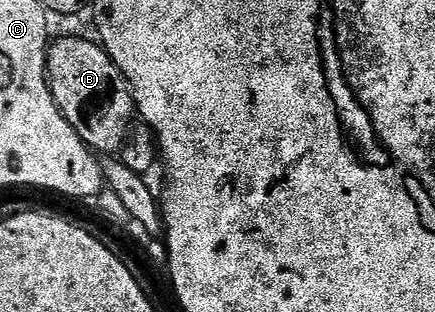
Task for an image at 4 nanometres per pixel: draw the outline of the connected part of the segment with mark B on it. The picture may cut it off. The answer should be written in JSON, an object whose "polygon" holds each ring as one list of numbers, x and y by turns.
{"polygon":[[61,39,54,47,52,44,45,57,45,80,62,117,85,146,94,153,102,151,102,156,113,157,125,145,135,119,133,92,105,48,90,39]]}

